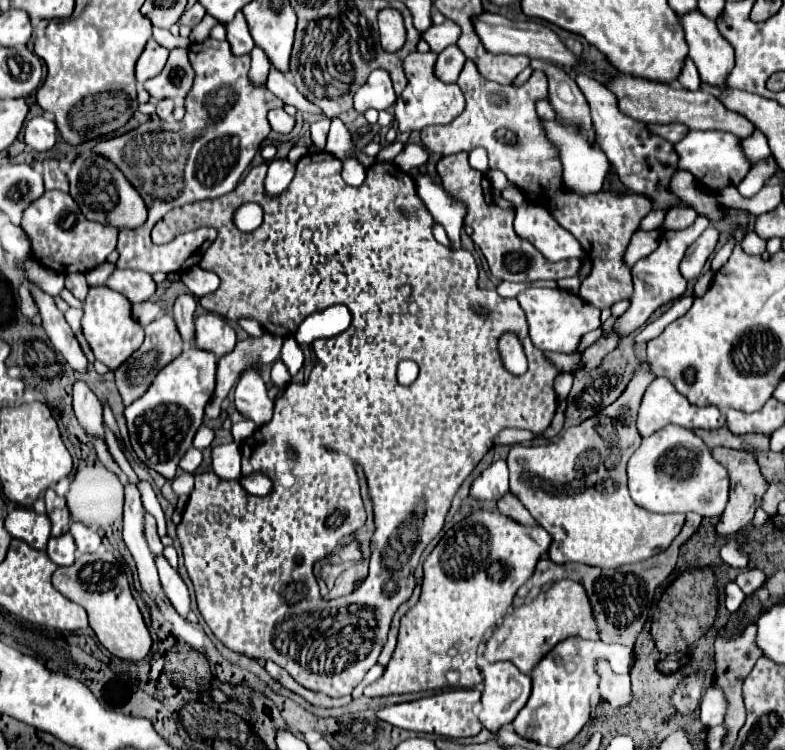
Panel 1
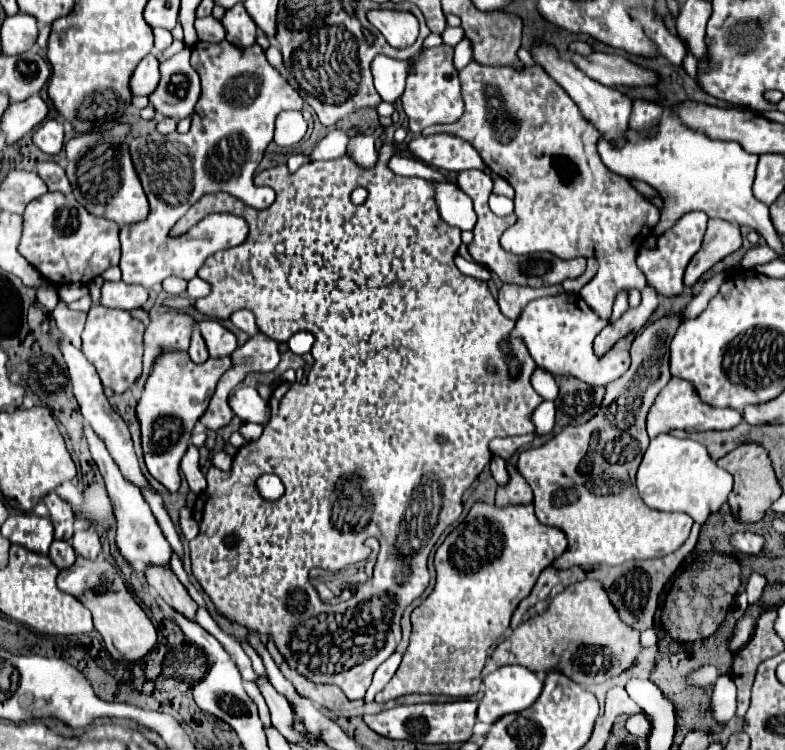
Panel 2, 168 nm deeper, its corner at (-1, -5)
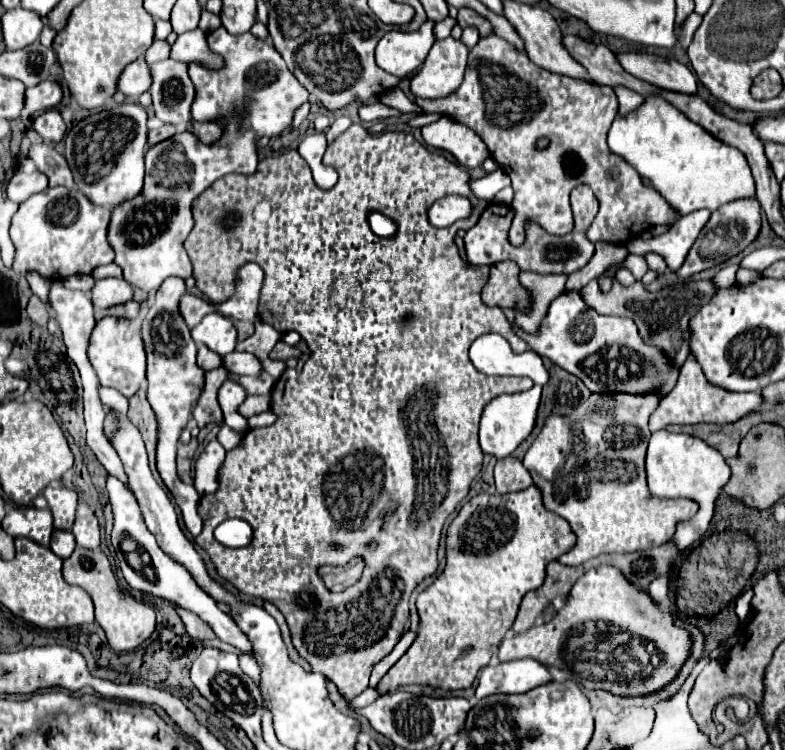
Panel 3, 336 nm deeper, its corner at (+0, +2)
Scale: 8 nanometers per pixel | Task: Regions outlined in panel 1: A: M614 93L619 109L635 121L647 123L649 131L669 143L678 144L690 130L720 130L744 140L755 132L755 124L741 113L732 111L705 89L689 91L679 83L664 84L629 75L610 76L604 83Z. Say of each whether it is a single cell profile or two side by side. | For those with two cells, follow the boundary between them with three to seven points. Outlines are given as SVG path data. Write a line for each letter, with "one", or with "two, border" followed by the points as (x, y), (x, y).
A: two, border (648, 125), (675, 122), (686, 125), (691, 129)

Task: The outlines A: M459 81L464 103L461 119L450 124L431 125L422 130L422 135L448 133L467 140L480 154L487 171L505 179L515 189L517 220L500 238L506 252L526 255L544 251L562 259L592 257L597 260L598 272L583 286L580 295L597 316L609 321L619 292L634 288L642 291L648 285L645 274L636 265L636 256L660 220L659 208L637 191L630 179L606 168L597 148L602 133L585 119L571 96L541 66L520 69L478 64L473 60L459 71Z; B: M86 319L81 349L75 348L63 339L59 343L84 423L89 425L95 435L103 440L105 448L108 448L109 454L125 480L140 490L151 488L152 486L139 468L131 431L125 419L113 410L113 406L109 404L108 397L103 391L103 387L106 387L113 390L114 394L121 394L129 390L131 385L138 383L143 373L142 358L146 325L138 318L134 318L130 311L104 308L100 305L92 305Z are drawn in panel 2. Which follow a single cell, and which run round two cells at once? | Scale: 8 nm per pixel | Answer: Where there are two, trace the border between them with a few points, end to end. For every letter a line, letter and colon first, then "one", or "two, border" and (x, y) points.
A: one
B: two, border (80, 349), (94, 368), (104, 386)

